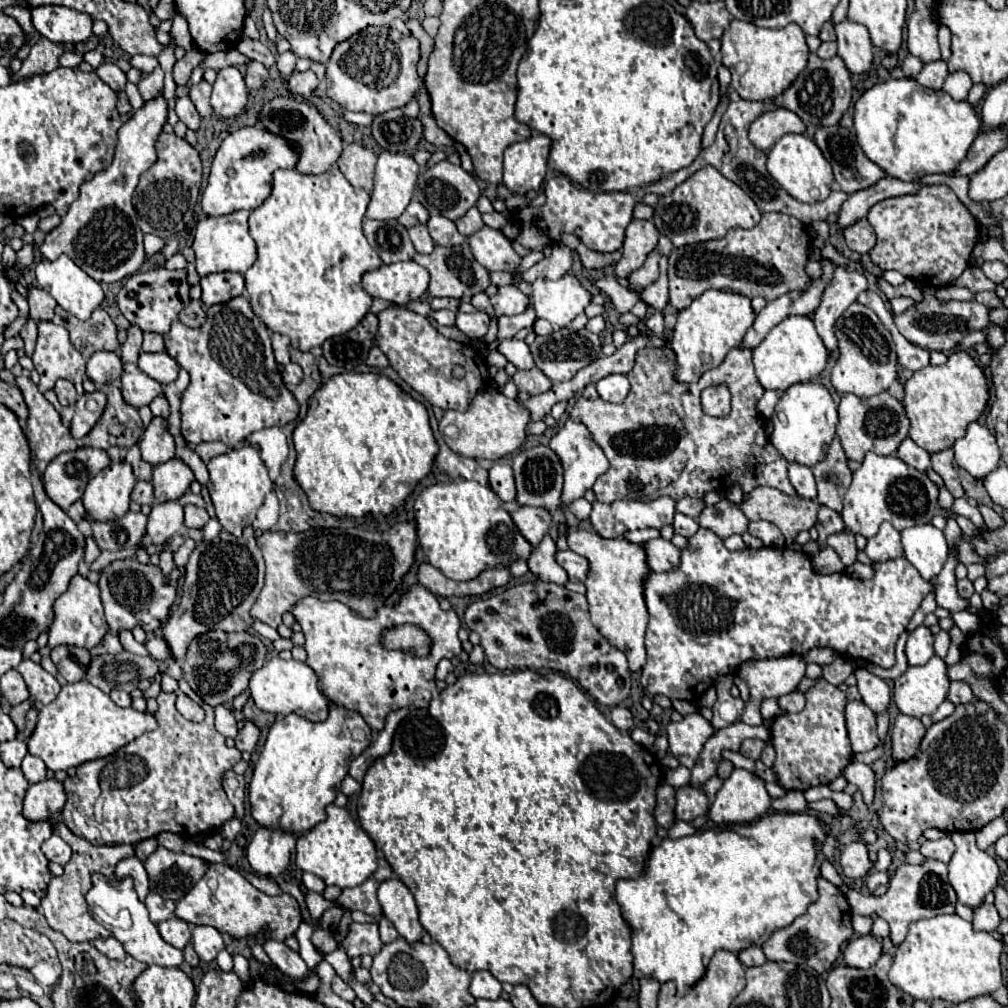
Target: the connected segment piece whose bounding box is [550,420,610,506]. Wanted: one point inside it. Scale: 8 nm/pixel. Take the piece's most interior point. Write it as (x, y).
(582, 460)

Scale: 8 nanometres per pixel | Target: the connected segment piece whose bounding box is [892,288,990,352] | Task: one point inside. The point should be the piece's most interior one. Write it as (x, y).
(934, 325)

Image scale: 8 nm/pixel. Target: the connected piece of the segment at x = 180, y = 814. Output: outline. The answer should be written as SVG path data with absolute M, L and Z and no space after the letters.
M180 680L180 690L190 696L196 704L200 704L206 712L206 718L196 724L186 720L175 707L176 694L162 692L157 697L158 710L154 714L158 728L152 732L144 732L142 736L134 738L130 744L120 748L114 754L114 766L112 756L86 762L78 766L76 778L66 778L62 782L68 796L76 796L78 812L84 814L86 824L98 828L100 836L96 844L130 844L144 838L156 838L162 832L174 832L182 838L200 838L210 836L214 830L218 830L224 822L234 818L234 806L224 794L222 788L222 776L226 770L230 770L242 756L236 748L226 746L226 738L214 728L214 708L206 706L194 690L186 684L186 680Z

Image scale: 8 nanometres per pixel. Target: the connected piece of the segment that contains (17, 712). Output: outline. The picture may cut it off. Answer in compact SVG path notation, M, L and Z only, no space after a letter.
M26 700L26 702L22 702L22 704L18 704L16 708L10 710L10 718L12 718L12 722L14 722L18 734L24 732L24 714L26 714L26 710L28 710L30 706L32 706L32 702Z

